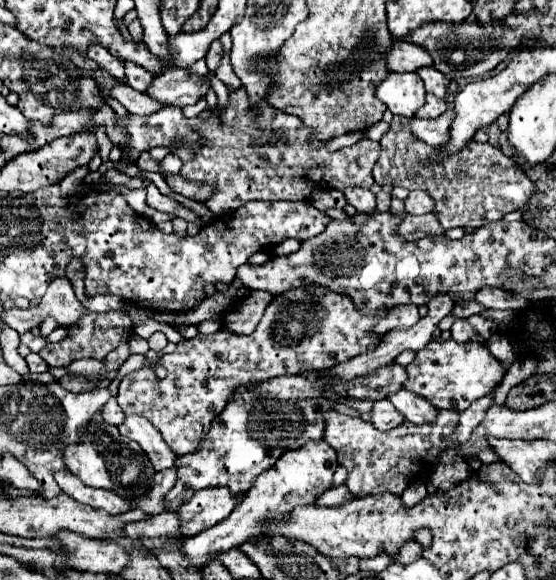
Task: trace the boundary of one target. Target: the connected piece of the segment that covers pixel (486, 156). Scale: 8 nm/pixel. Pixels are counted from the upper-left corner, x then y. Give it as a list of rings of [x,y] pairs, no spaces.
[[[393,116],[391,130],[379,140],[381,156],[373,168],[377,184],[403,186],[407,190],[425,190],[435,198],[435,216],[443,228],[479,228],[487,222],[503,218],[507,212],[523,208],[535,192],[533,182],[523,170],[515,170],[515,162],[491,144],[471,140],[453,156],[443,156],[439,148],[419,142],[411,134],[411,118]]]

